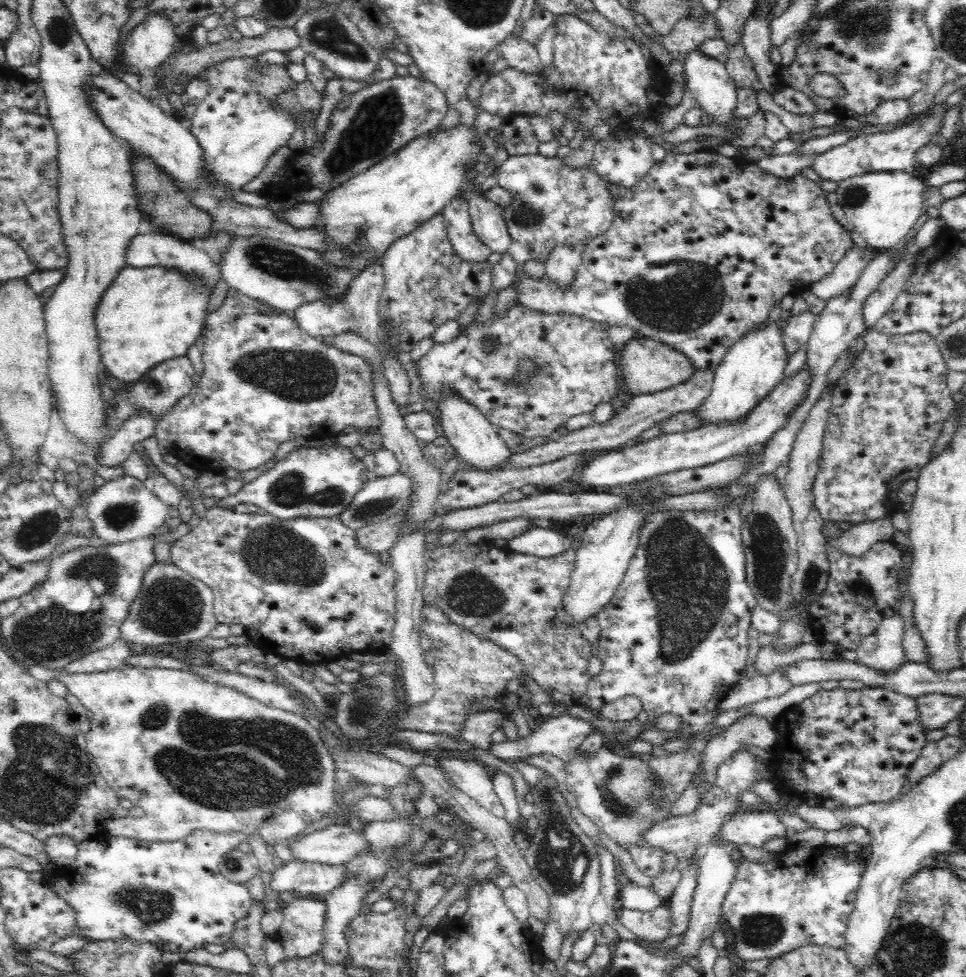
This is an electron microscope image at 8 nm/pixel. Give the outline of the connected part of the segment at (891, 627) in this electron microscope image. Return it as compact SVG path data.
M900 614L883 618L878 628L856 648L856 661L882 673L904 664L908 661L902 649L904 630L904 618Z

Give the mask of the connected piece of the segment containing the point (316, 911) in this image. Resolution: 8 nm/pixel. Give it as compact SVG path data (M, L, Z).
M296 896L283 910L283 921L277 935L284 948L285 958L310 958L322 949L325 942L324 900Z

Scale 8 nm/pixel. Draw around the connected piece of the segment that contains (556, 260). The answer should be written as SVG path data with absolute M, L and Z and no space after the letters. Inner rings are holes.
M576 242L576 244L566 244L566 246L556 246L548 254L545 261L545 274L551 281L559 286L560 293L572 284L576 270L582 262L582 253L586 244Z

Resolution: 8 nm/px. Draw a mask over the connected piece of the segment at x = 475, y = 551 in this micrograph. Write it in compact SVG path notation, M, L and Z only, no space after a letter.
M457 540L445 546L430 543L425 549L424 604L436 605L450 622L515 654L523 664L524 676L532 678L544 692L550 695L548 690L552 688L565 694L567 701L577 701L592 678L587 669L592 650L579 627L562 623L562 619L567 620L562 604L575 567L576 552L570 547L562 554L540 558L514 553L508 546L497 548L488 541L466 545Z

